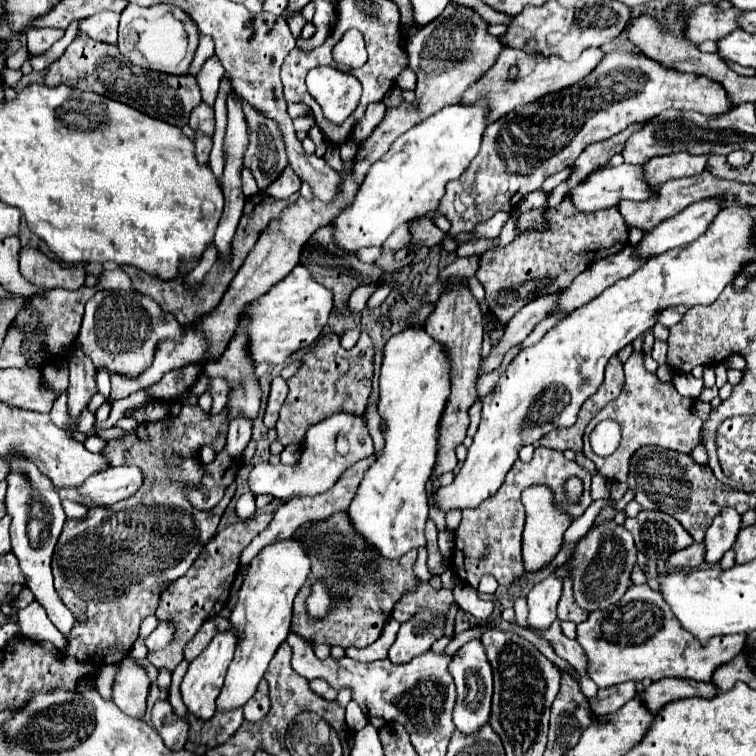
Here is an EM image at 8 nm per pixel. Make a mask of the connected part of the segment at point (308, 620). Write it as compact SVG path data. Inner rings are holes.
M347 512L333 514L331 518L319 522L305 522L295 530L295 536L303 542L303 546L307 546L307 556L311 558L311 578L307 578L307 586L303 586L303 590L299 590L295 598L291 628L311 644L329 644L343 648L365 648L373 644L381 636L385 622L391 618L393 606L401 600L403 594L413 592L419 584L419 578L413 570L417 550L407 552L403 558L387 560L379 554L379 550L369 550L363 538L359 538L359 534L355 534L353 530L355 528L351 526ZM315 580L327 582L335 598L331 612L317 620L305 612L305 600L307 594L311 594Z

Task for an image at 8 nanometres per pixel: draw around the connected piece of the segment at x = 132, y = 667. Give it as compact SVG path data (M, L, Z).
M127 658L119 664L119 672L113 682L113 702L121 712L131 718L143 718L149 696L149 676L145 666Z

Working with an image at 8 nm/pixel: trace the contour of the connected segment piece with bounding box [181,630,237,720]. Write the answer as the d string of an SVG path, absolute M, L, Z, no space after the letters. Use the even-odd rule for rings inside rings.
M227 630L227 632L221 632L217 634L209 646L189 664L187 668L187 674L183 676L183 682L181 682L181 698L183 698L183 704L187 706L187 710L201 718L201 720L211 720L213 714L215 714L215 700L219 696L219 690L223 688L223 678L227 674L227 668L229 668L229 662L233 658L233 652L235 652L235 644L237 644L237 638L233 634L233 630Z

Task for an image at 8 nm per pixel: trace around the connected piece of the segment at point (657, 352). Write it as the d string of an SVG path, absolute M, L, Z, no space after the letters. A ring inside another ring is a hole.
M655 340L651 356L653 356L653 360L655 360L657 364L665 364L665 356L667 356L667 342L663 342L663 340Z

